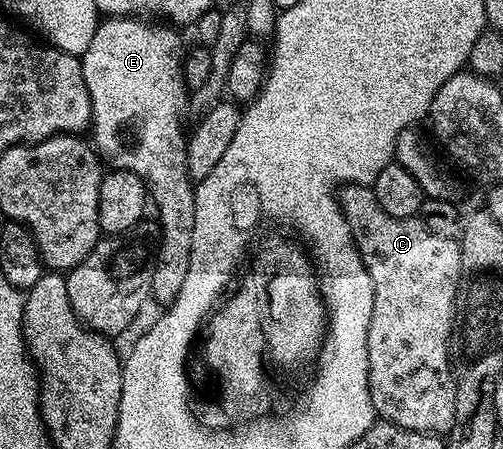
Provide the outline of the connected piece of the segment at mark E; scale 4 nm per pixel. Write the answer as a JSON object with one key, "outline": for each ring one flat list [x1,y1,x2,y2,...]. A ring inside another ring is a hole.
{"outline":[[118,16,108,17,100,21,97,32,93,32,93,40,89,40,89,48,81,56,83,63,83,75,85,76,85,88,89,88,89,100,91,101,91,125,90,133,95,133,93,145,102,161,113,170,128,170,146,184,149,191,150,201,159,209,159,226,157,225,157,249,155,251,155,267,153,268,153,284,151,285,151,298,154,301,171,303,181,292,181,284,185,284,185,276,189,272,189,256,193,252,193,216,195,215,195,186,191,177,187,175,187,134,183,130,183,113,189,110,189,87,183,78,183,61,185,49,183,42,179,39,180,31,171,24,160,24,155,20,144,20,139,16,121,18]]}

